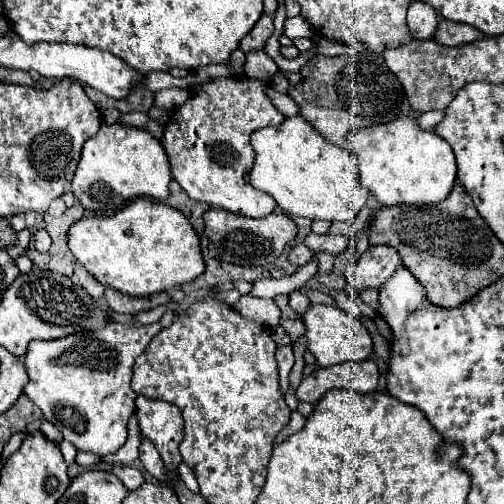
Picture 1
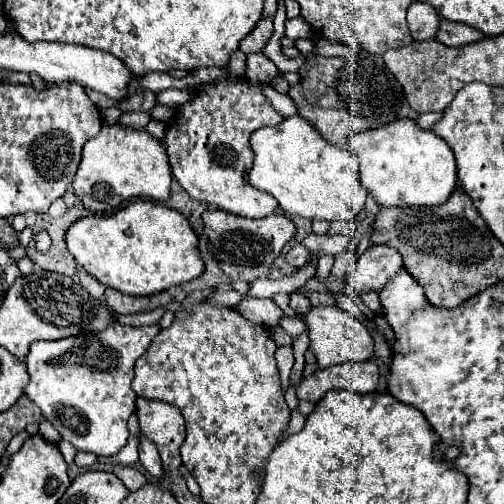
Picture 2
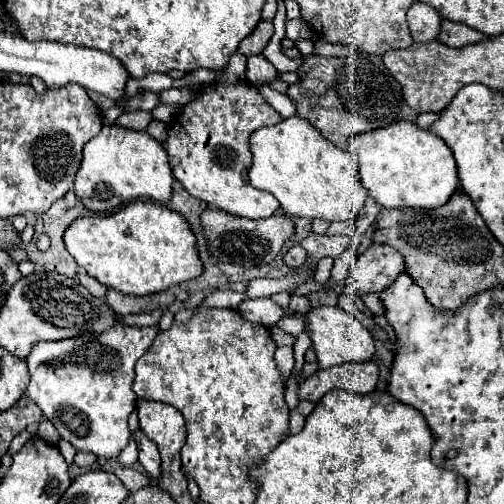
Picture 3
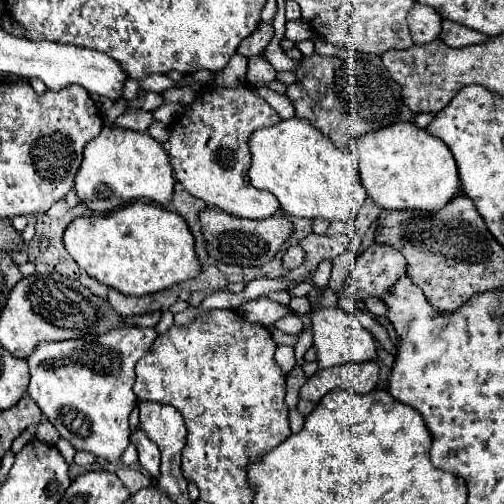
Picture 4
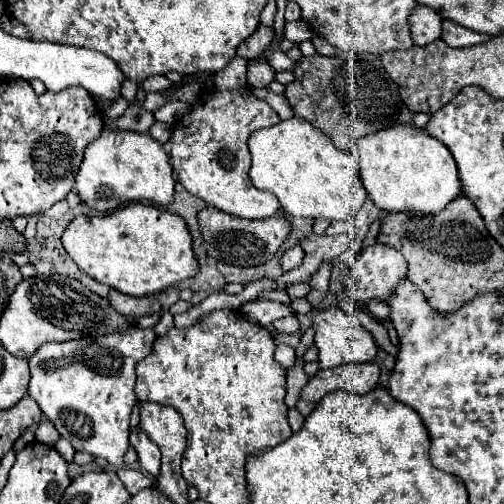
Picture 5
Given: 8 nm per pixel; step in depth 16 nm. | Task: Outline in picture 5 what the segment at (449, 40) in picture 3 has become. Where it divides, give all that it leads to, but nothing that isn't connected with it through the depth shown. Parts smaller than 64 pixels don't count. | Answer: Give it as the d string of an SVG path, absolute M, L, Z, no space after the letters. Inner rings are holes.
M444 20L444 28L442 28L442 40L452 46L452 48L466 48L466 46L476 46L476 44L484 44L488 42L492 36L488 34L480 34L480 32L472 32L468 28L462 28L460 24L448 22Z

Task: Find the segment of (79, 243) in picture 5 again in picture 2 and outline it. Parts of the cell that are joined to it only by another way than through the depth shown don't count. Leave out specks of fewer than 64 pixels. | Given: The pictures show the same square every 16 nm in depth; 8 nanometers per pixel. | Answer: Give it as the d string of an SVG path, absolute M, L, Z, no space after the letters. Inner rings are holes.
M150 200L130 202L112 216L78 218L66 230L66 246L76 262L100 284L130 296L156 294L204 272L196 248L198 238L188 220L166 204L156 206Z

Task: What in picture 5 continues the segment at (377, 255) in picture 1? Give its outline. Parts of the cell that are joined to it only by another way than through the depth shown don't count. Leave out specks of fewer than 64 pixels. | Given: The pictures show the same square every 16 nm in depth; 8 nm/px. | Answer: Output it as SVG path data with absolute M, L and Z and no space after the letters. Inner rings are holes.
M372 244L364 250L358 252L356 260L352 264L340 264L342 272L340 272L340 284L342 284L342 290L344 294L354 302L354 304L366 304L370 300L380 300L380 302L386 302L394 296L394 290L398 288L400 284L400 278L406 278L406 260L404 256L386 246L386 244Z

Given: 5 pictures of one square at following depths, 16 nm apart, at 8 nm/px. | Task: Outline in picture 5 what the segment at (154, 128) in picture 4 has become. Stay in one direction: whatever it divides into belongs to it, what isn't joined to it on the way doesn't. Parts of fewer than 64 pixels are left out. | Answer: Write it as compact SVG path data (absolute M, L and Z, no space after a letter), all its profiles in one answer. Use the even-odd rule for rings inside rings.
M156 121L150 128L149 134L158 142L164 144L171 136L172 127L169 124Z

